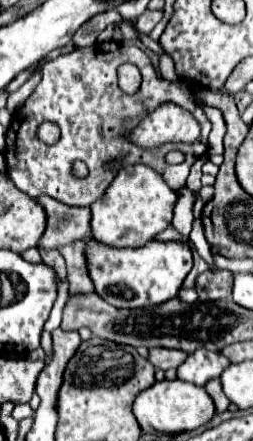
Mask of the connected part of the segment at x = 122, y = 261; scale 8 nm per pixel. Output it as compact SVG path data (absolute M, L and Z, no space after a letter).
M155 239L139 249L109 249L97 241L91 241L87 245L87 259L97 295L115 307L127 309L161 305L177 297L187 273L193 267L193 253L187 243Z

